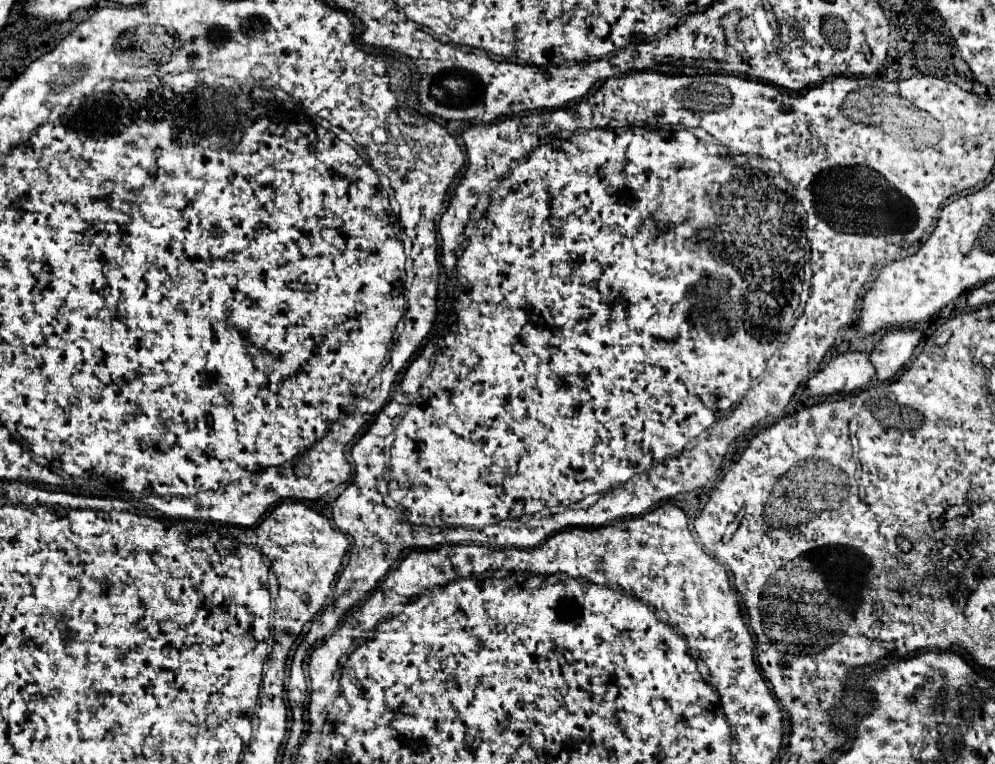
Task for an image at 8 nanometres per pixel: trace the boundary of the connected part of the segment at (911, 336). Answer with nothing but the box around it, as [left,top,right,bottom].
[870,329,922,379]

